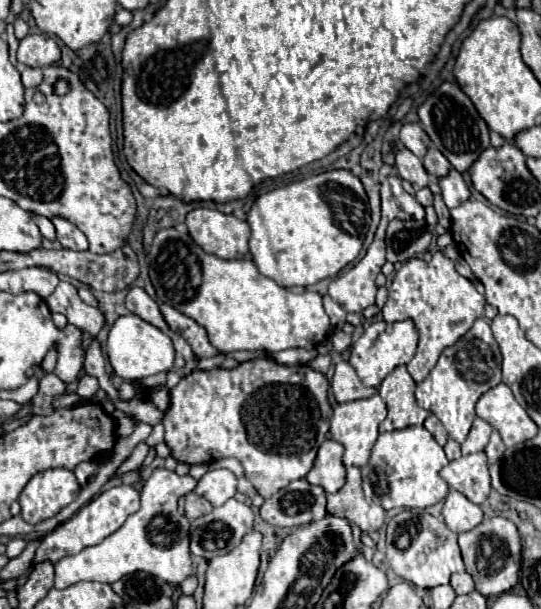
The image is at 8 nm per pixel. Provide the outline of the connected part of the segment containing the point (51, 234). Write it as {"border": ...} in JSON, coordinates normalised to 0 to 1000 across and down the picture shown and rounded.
{"border":[[[57,353],[57,356],[65,360],[76,386],[79,386],[83,392],[91,392],[91,396],[102,396],[102,373],[98,373],[98,366],[94,366],[87,356],[72,356],[72,353]]]}

